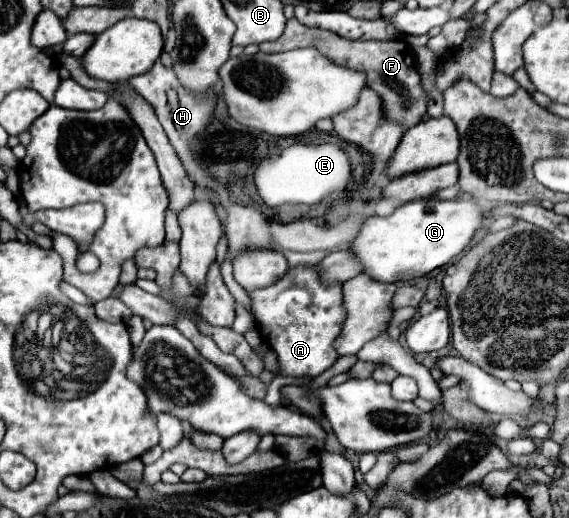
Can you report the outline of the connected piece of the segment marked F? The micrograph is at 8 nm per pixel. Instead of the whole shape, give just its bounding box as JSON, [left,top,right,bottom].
[260,18,426,128]

